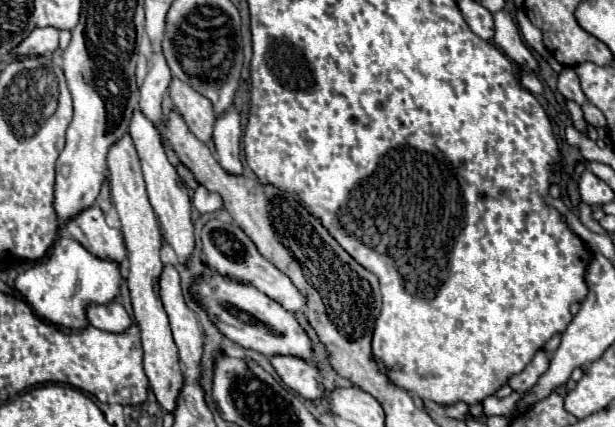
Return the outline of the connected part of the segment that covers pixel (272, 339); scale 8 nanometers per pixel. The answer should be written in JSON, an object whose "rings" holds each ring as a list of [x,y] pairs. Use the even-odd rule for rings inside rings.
{"rings":[[[216,275],[216,277],[206,277],[202,283],[198,283],[194,287],[194,293],[208,309],[208,315],[216,323],[216,327],[234,343],[246,349],[254,349],[266,357],[292,355],[304,361],[312,359],[312,341],[306,335],[306,331],[300,327],[296,317],[288,313],[280,303],[260,293],[256,287],[240,285],[236,281],[228,281]]]}

